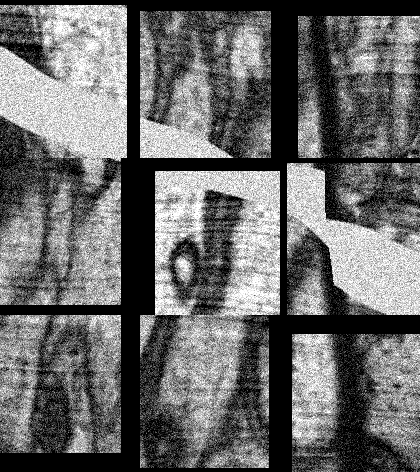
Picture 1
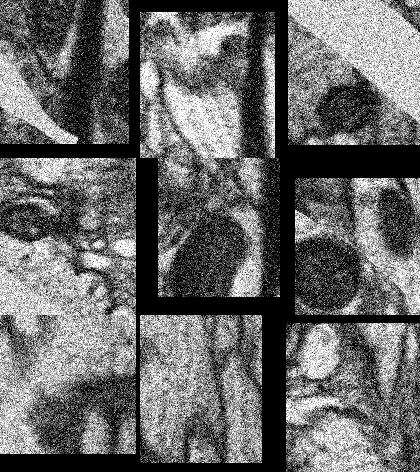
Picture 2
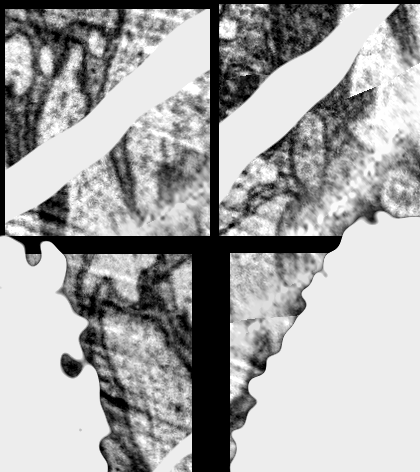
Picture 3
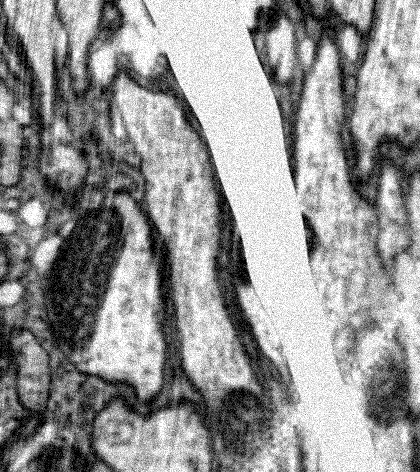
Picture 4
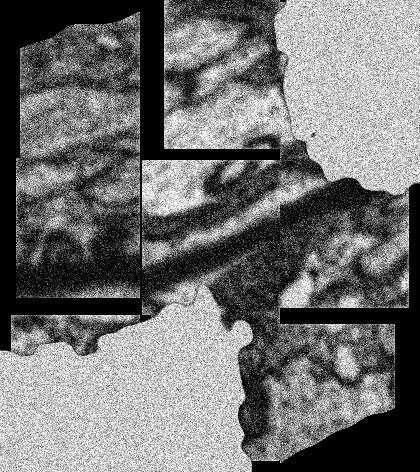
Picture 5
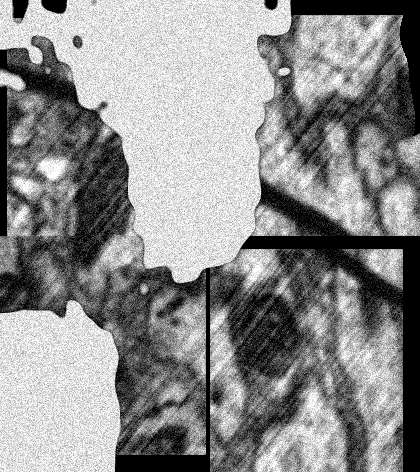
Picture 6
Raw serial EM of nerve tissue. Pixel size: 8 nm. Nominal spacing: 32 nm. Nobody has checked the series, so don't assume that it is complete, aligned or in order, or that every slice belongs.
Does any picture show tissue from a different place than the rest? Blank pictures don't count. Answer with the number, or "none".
none

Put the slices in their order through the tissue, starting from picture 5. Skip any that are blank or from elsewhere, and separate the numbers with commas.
5, 1, 3, 4, 2, 6

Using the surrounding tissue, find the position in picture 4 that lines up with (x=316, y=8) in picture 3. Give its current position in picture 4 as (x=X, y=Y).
(x=92, y=271)

